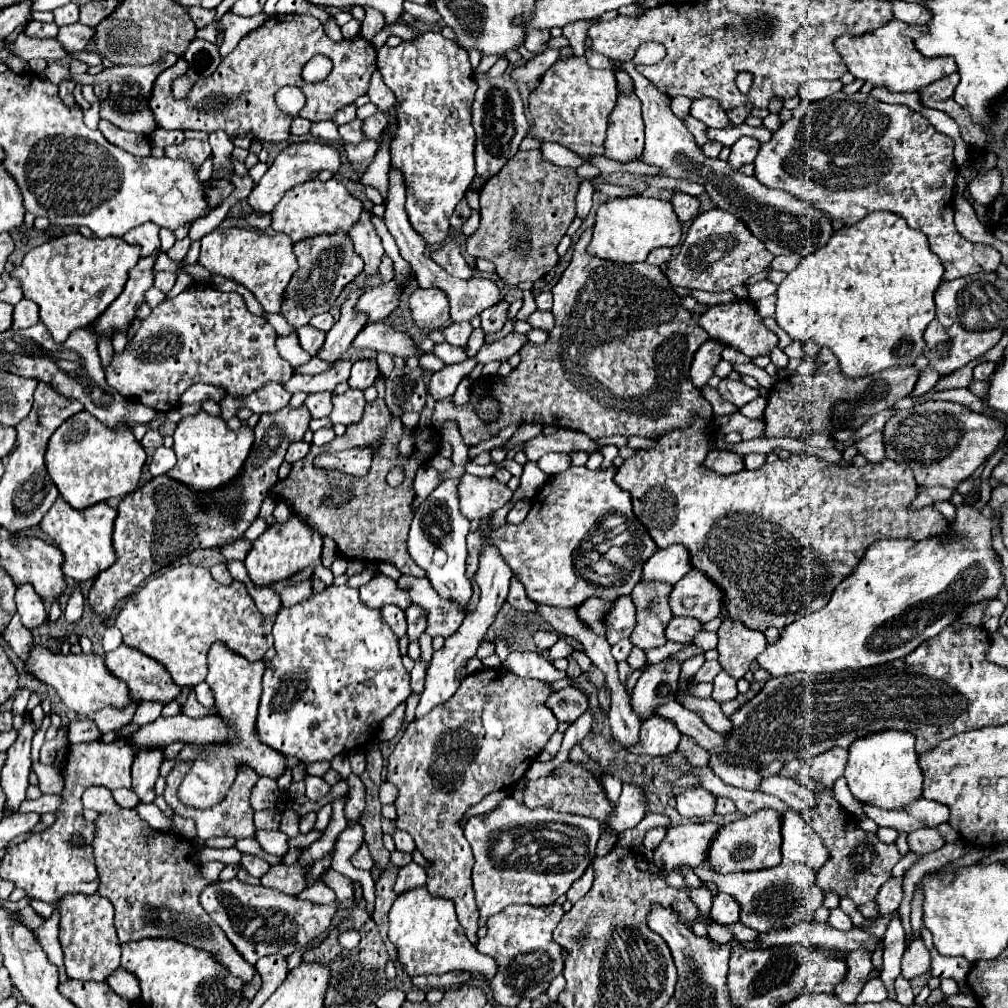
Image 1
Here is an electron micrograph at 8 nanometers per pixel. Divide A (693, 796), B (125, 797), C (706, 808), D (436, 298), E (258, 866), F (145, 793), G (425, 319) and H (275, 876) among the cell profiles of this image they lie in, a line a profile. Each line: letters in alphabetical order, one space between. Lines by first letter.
A C
B
D G
E
F
H

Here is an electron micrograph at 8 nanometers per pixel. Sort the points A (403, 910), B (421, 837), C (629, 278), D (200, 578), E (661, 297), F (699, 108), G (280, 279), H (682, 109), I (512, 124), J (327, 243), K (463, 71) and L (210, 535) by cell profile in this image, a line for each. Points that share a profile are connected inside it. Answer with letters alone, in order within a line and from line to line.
A
B
C E
D
F
G
H
I
J
K
L

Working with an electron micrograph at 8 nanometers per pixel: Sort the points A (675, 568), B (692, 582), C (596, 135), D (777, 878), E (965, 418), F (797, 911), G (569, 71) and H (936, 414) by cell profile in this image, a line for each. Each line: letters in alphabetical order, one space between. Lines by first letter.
A
B
C G
D F
E H

